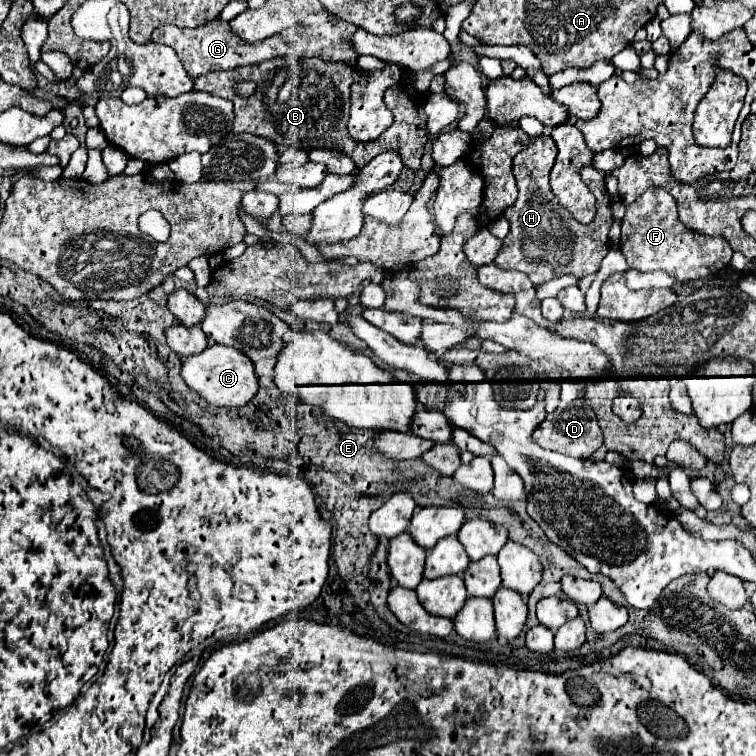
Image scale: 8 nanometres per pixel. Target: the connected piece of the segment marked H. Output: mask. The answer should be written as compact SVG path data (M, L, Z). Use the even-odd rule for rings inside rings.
M542 134L540 138L530 138L528 148L516 154L512 172L518 184L518 198L508 210L504 210L504 218L510 222L510 234L504 238L504 246L496 256L496 266L504 270L524 272L536 286L560 274L572 274L578 280L582 280L584 276L594 274L600 268L602 258L610 250L608 230L614 218L612 218L610 198L604 188L606 174L592 166L585 166L580 171L583 182L598 200L596 226L584 226L576 222L564 206L560 206L558 198L550 190L548 174L552 170L554 158L556 158L556 144L548 134Z

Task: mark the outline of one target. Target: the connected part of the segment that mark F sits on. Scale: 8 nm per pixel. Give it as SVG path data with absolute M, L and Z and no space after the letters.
M660 186L648 188L636 202L628 204L622 220L620 250L626 256L630 268L638 272L664 270L676 280L700 280L720 274L732 258L732 248L724 238L698 234L688 230L678 220L676 200Z

